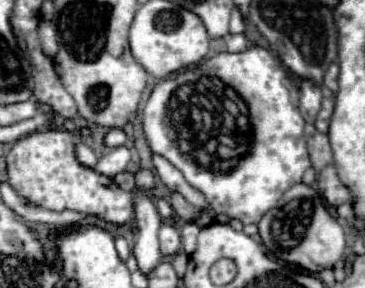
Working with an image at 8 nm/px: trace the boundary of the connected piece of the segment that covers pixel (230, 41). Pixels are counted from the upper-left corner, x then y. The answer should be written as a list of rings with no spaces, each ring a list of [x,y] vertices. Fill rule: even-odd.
[[[227,34],[223,40],[227,44],[227,50],[243,50],[243,46],[249,46],[245,34]]]

